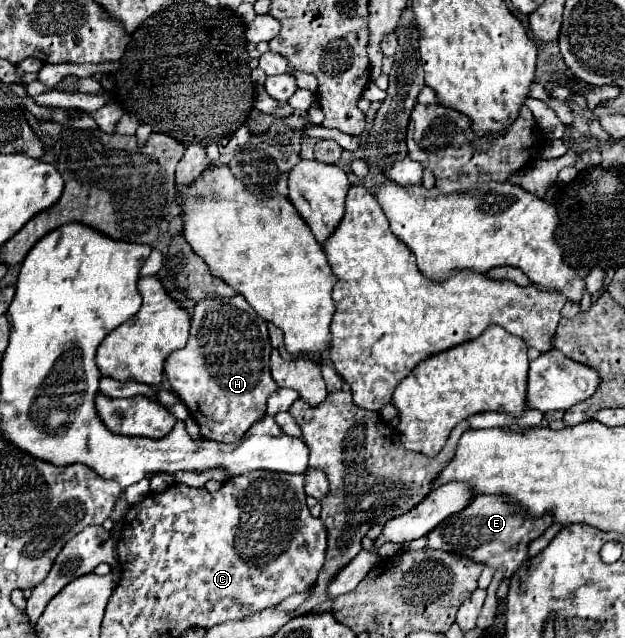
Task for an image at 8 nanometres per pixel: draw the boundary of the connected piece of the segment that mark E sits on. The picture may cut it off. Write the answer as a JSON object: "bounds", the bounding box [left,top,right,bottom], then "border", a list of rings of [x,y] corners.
{"bounds":[426,495,552,577],"border":[[[478,495],[466,505],[460,513],[444,519],[436,529],[426,535],[428,549],[440,549],[482,561],[494,569],[500,565],[506,567],[506,577],[510,577],[528,557],[528,545],[538,539],[552,525],[550,517],[542,519],[524,519],[504,497]]]}

